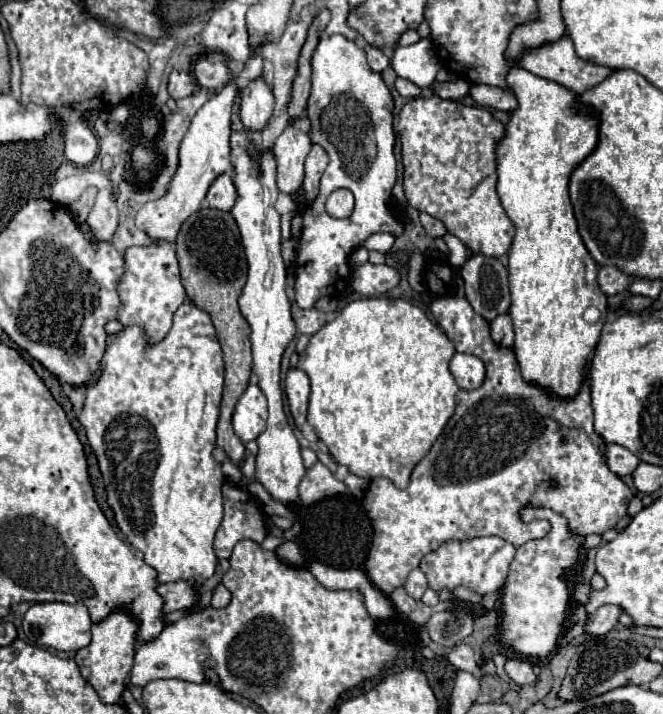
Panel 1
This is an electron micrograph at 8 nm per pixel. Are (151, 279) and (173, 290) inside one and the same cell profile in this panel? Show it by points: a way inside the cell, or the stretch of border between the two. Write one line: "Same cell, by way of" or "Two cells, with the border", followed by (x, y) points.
Same cell, by way of (162, 288)

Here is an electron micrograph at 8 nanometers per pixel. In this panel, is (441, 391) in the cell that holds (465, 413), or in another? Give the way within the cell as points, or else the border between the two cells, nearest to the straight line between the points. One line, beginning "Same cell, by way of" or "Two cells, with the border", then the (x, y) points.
Two cells, with the border (412, 472), (421, 462), (421, 459), (431, 450), (435, 441), (447, 426), (449, 419), (453, 416), (456, 409), (456, 396), (460, 390)

